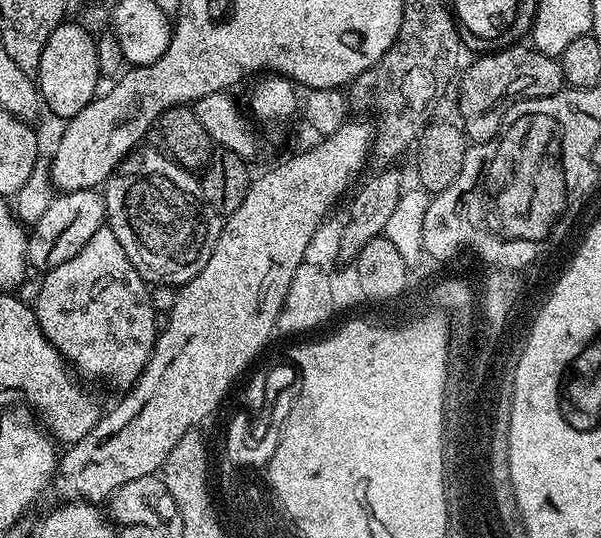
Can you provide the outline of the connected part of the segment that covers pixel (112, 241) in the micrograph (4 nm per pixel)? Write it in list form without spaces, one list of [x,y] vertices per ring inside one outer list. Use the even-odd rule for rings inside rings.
[[[102,224],[78,254],[49,270],[43,277],[46,278],[38,289],[38,298],[32,301],[40,331],[44,331],[44,335],[57,347],[62,358],[83,378],[107,381],[108,384],[115,385],[118,391],[129,389],[142,374],[152,355],[154,341],[160,332],[160,321],[154,318],[154,305],[146,290],[149,289],[147,282],[142,280],[136,267],[132,267],[128,255],[124,255],[124,247],[120,247],[120,239],[116,239],[109,224]]]

